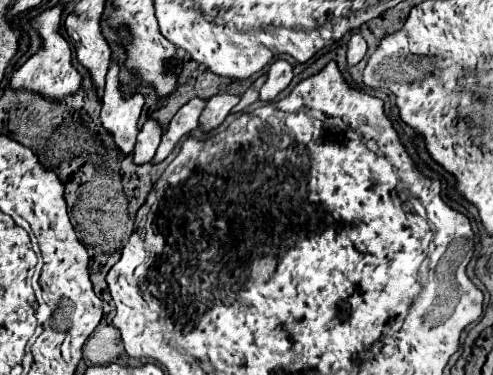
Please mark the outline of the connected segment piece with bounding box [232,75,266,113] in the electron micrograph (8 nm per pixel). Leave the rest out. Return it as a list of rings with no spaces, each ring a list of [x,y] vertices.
[[[262,75],[262,77],[258,77],[258,79],[256,79],[256,83],[254,83],[252,87],[248,87],[248,89],[246,89],[246,93],[242,95],[242,101],[232,109],[232,113],[240,113],[240,111],[244,111],[248,105],[252,105],[252,103],[258,99],[258,91],[260,91],[260,85],[264,83],[264,79],[266,79],[264,75]]]

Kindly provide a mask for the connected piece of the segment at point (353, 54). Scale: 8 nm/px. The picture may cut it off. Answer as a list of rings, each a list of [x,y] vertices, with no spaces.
[[[354,33],[348,41],[348,65],[356,65],[366,55],[366,39],[360,33]]]

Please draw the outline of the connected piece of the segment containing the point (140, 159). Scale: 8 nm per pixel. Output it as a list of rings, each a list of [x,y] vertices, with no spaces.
[[[150,119],[144,123],[134,147],[134,163],[148,163],[156,155],[156,149],[162,139],[162,131],[164,129],[156,119]]]

